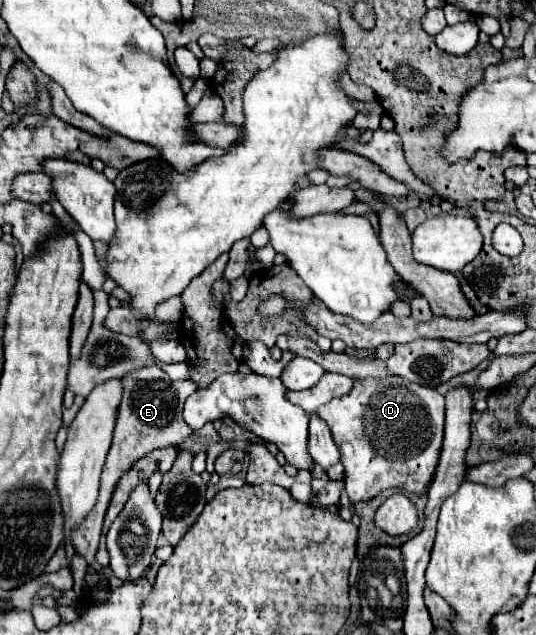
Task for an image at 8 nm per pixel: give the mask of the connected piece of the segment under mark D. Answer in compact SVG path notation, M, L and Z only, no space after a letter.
M402 377L356 379L348 395L333 399L320 407L317 413L328 423L334 443L340 449L340 461L346 469L344 485L350 503L370 501L372 497L390 487L400 487L408 493L424 493L428 489L440 459L440 447L444 437L444 397L436 389L410 383Z

